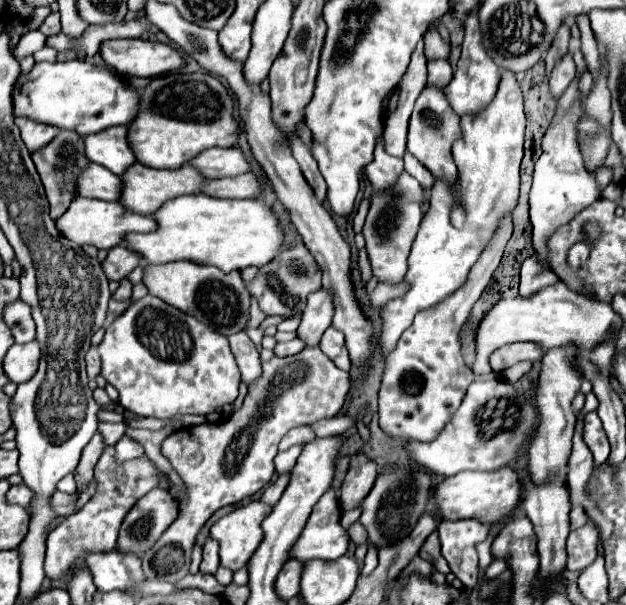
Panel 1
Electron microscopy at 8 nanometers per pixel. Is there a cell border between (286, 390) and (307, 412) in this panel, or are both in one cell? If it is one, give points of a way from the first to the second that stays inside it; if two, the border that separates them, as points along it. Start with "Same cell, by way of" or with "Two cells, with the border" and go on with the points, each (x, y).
Same cell, by way of (298, 401)

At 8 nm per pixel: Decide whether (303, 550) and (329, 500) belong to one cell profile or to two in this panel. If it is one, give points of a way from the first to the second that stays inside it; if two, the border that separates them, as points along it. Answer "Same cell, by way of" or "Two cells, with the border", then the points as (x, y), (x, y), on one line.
Same cell, by way of (310, 530)

